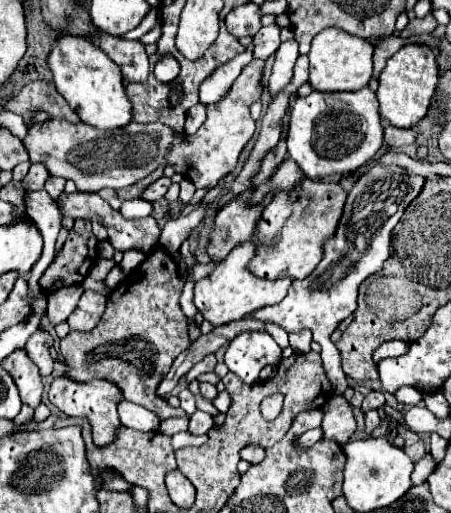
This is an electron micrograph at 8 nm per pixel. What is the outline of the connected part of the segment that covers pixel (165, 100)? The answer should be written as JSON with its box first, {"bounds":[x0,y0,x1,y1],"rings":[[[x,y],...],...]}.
{"bounds":[126,22,246,134],"rings":[[[220,22],[220,36],[216,38],[216,42],[212,44],[212,48],[208,48],[208,52],[204,52],[202,58],[198,58],[196,62],[188,62],[184,58],[180,58],[180,74],[174,82],[170,84],[158,84],[158,80],[154,80],[154,76],[150,76],[150,80],[146,84],[128,84],[126,86],[126,96],[132,102],[132,120],[134,122],[164,122],[168,124],[174,134],[182,134],[184,132],[184,122],[186,122],[186,112],[198,104],[198,90],[200,84],[222,64],[226,64],[228,60],[232,60],[234,56],[242,54],[246,48],[238,42],[236,36],[232,36],[226,28],[224,22]]]}

